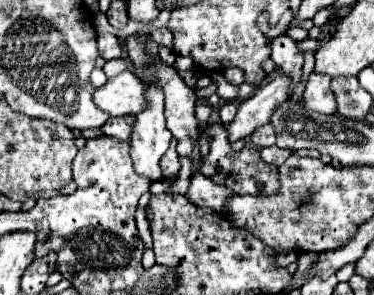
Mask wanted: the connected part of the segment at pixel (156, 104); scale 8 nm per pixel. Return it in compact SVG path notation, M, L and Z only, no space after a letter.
M139 32L137 36L139 44L143 46L147 58L151 60L145 70L143 70L143 84L145 84L145 100L147 100L147 108L135 116L135 126L133 126L133 132L131 132L131 160L133 160L133 166L139 174L147 176L149 180L157 182L157 180L163 180L163 174L161 174L161 168L159 168L159 160L161 156L167 152L169 148L169 140L171 140L171 132L167 130L165 126L165 116L163 116L163 88L159 88L159 82L157 82L157 66L155 62L159 60L159 50L161 50L161 44L155 42L151 38L149 32Z

